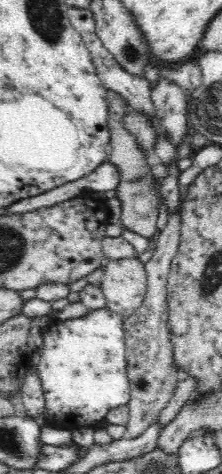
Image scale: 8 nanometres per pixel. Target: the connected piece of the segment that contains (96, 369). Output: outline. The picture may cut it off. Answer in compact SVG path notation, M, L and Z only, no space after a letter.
M100 309L91 311L83 318L70 318L64 321L53 321L47 328L43 328L43 345L39 352L39 366L37 373L41 379L44 398L46 399L49 416L59 420L71 418L91 418L91 420L105 420L113 408L127 405L131 401L129 377L127 374L126 343L124 338L124 318L111 310Z

